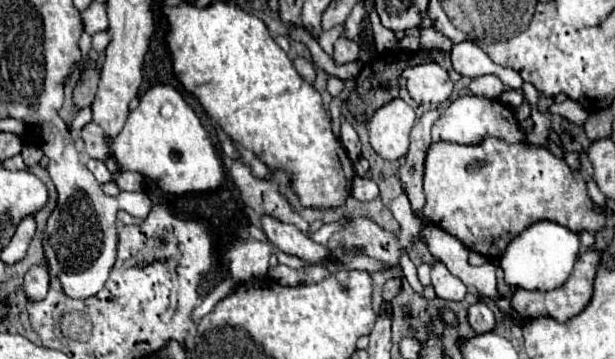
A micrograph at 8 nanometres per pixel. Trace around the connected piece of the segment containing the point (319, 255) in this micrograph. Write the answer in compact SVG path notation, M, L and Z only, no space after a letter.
M262 215L260 217L262 231L266 237L284 253L288 255L298 255L306 259L308 263L326 263L330 259L330 251L324 245L314 243L308 235L304 235L296 225L282 223L272 215Z

